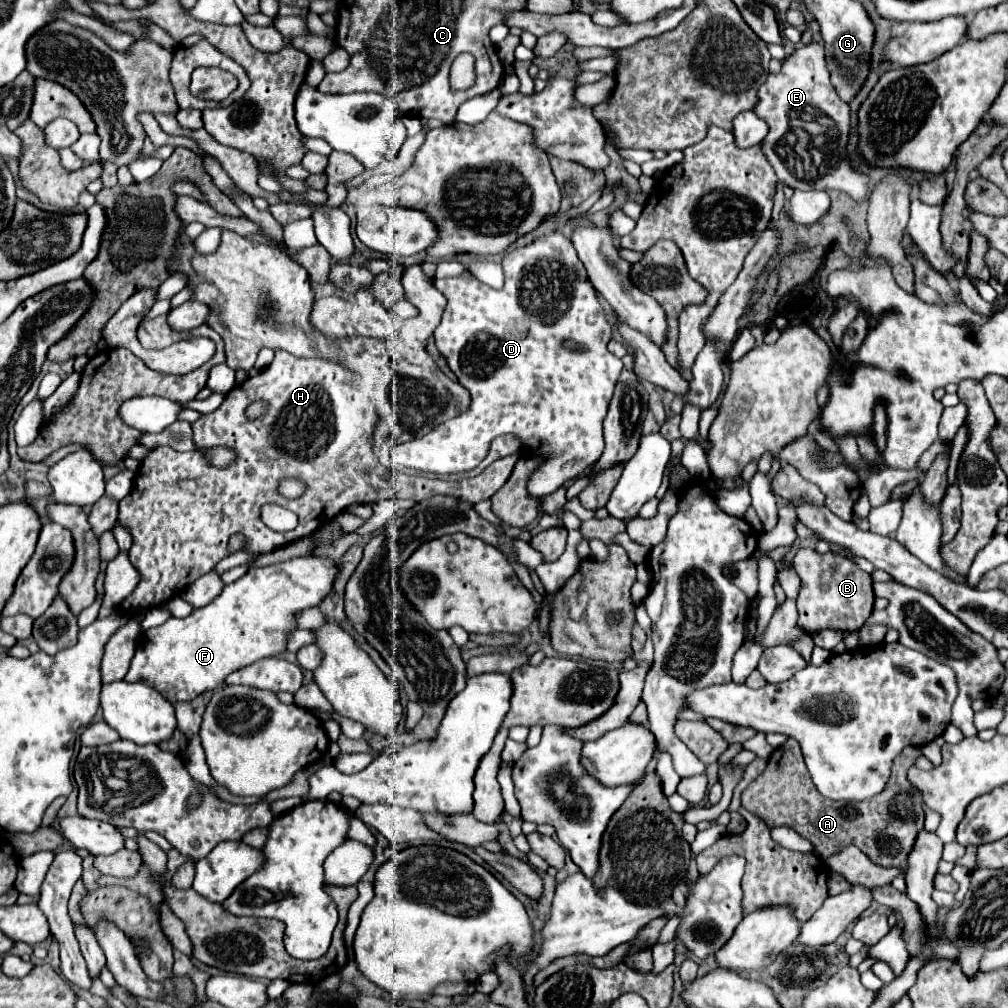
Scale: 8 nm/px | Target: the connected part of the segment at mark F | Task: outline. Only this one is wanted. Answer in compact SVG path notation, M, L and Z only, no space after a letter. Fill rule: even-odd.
M294 558L266 568L250 568L240 580L226 584L224 590L204 608L194 610L186 618L170 618L162 626L146 630L132 658L126 680L152 680L152 686L168 698L168 702L190 702L196 696L216 690L222 686L224 678L264 656L276 656L286 648L286 634L294 630L294 614L302 608L318 606L322 598L330 592L336 576L336 566L328 558Z

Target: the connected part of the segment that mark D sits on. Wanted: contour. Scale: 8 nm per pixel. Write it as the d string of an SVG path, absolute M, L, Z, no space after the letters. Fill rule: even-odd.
M550 232L526 248L518 248L510 252L510 256L504 256L502 266L506 284L500 290L468 278L468 272L458 278L436 280L436 288L448 298L448 306L440 326L434 330L434 340L448 368L470 392L472 402L470 410L436 426L424 438L398 444L392 450L392 462L420 472L456 474L478 466L488 452L490 440L512 434L520 438L530 458L540 458L540 466L536 466L532 478L528 478L528 494L544 496L576 476L582 476L596 464L596 458L600 458L604 450L602 420L620 376L622 360L606 350L612 326L606 322L604 308L568 238L560 232ZM566 340L580 344L582 350L566 348Z

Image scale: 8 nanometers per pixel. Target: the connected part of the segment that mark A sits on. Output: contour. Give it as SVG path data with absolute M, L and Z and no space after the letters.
M788 738L768 758L768 768L764 774L760 774L760 778L744 790L742 806L762 816L770 826L784 824L794 828L802 838L814 844L814 852L822 860L830 858L832 852L840 852L842 848L854 844L878 866L902 866L912 850L916 834L924 826L922 800L918 798L914 786L906 780L906 772L916 756L920 756L920 748L916 746L906 746L902 754L896 756L888 786L884 786L880 794L864 802L834 802L824 798L816 786L812 786L800 744L794 738Z

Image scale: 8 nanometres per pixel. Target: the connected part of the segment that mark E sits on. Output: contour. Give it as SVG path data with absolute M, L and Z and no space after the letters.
M816 42L802 46L794 50L782 64L782 70L778 74L770 74L764 86L758 90L758 102L754 106L756 116L764 118L768 122L768 136L760 144L764 150L764 156L768 158L770 166L774 168L778 180L790 188L798 190L844 190L854 200L862 202L868 190L868 176L862 176L854 172L848 166L846 156L846 142L848 142L848 128L850 128L850 108L840 100L836 94L836 88L830 82L830 72L826 68L824 60L824 48Z

